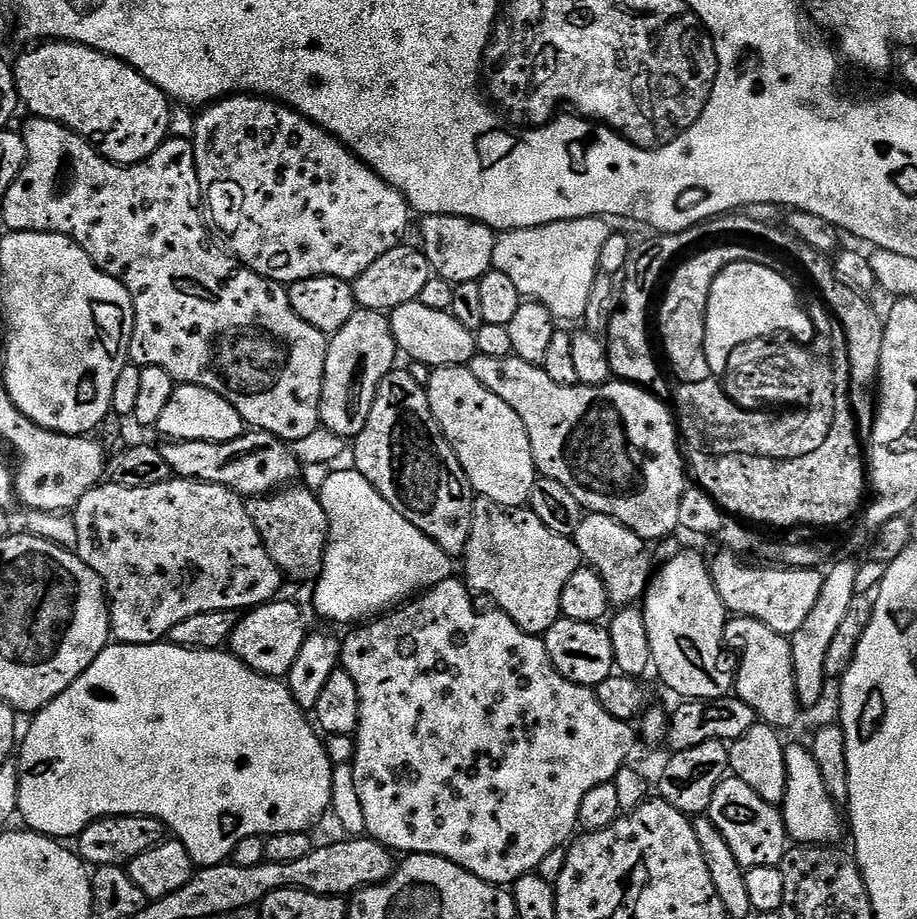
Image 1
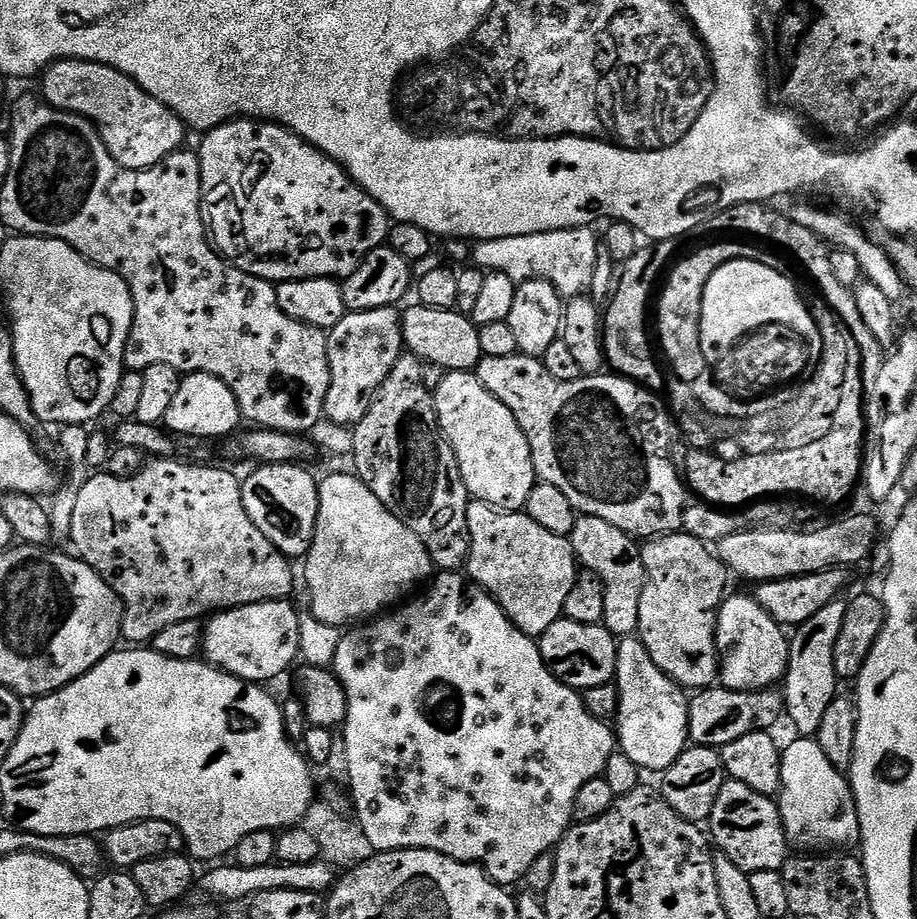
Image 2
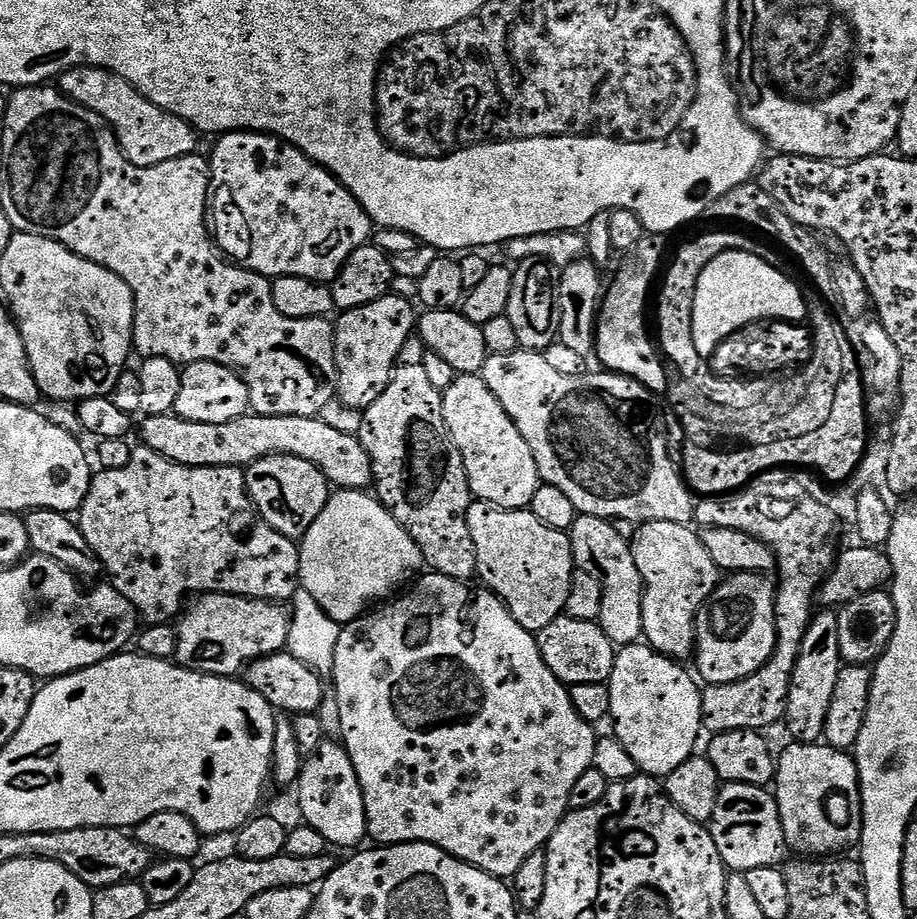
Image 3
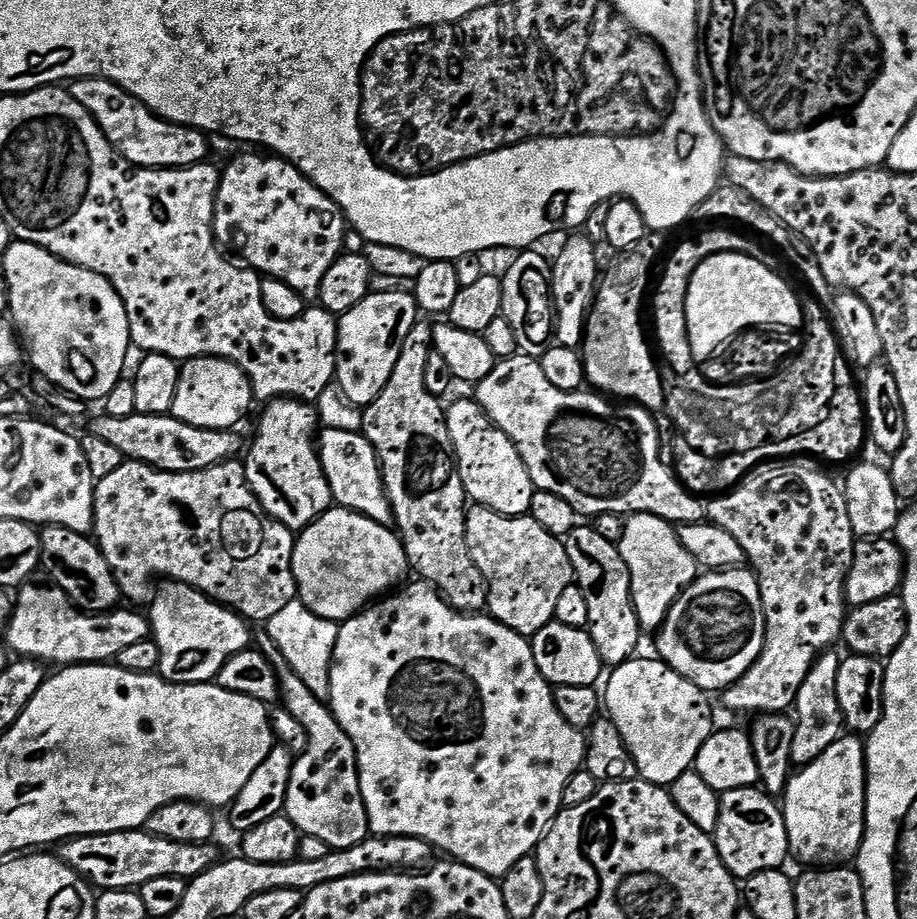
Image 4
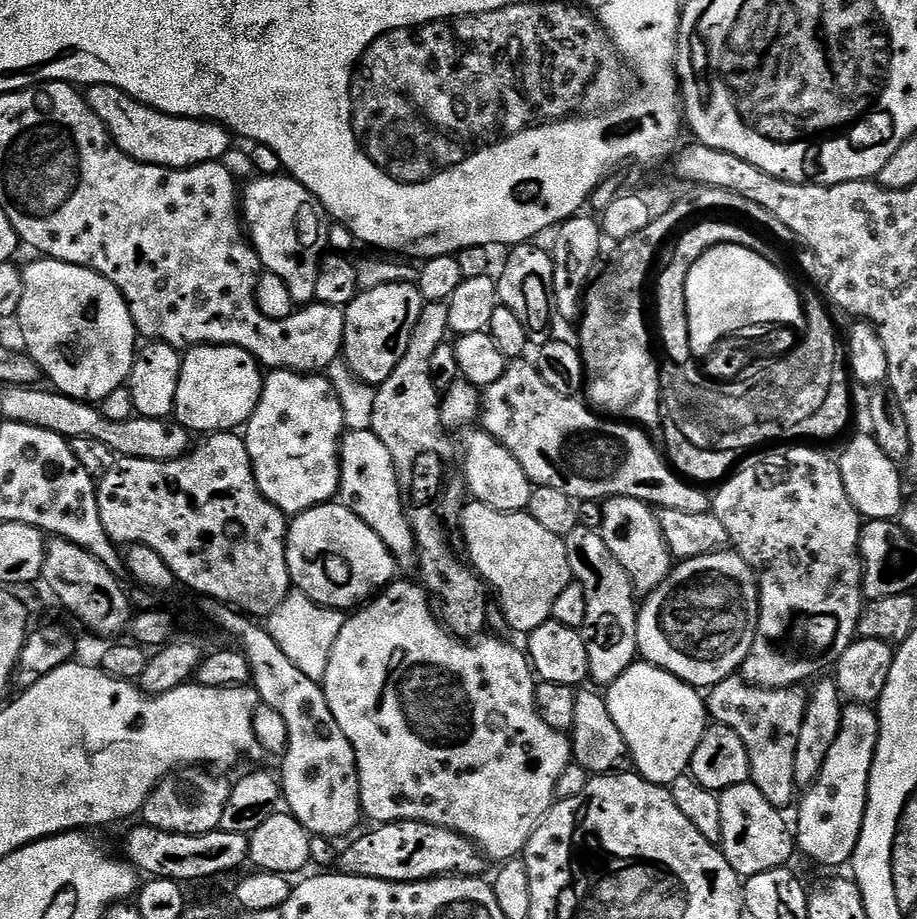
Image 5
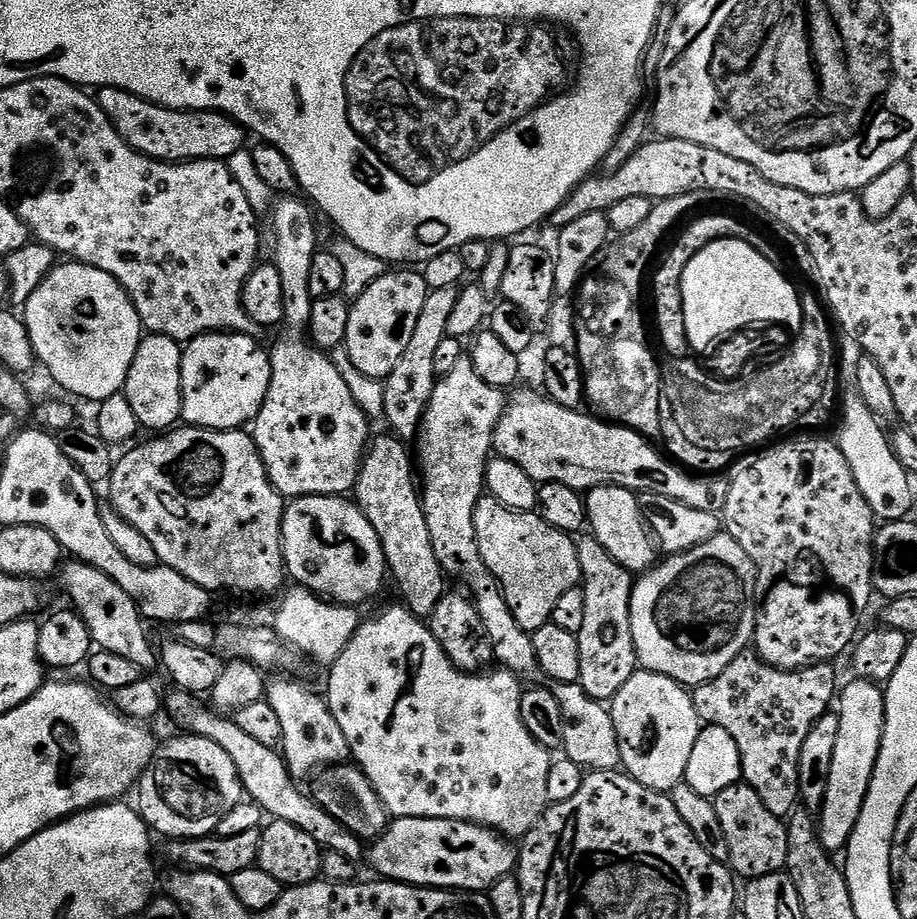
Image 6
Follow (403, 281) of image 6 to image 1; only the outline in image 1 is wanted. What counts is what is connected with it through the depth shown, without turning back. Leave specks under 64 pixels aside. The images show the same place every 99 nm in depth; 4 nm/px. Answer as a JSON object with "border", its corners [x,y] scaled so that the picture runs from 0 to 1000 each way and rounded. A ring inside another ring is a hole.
{"border":[[[389,334],[382,350],[373,359],[361,362],[358,371],[349,434],[350,462],[376,477],[389,474],[395,464],[399,464],[399,455],[403,455],[417,411],[429,404],[432,387],[434,380],[426,347],[418,339]]]}

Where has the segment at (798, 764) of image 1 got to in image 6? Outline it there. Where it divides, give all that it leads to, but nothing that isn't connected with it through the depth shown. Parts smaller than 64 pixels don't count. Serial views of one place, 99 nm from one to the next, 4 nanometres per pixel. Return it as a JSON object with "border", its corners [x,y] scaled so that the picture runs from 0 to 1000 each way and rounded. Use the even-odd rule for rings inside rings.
{"border":[[[929,738],[914,753],[914,807],[909,811],[909,829],[905,834],[905,847],[901,855],[901,868],[892,885],[892,904],[896,921],[912,929],[924,924],[925,914],[940,886],[940,877],[947,867],[947,856],[957,829],[957,820],[964,802],[965,750],[956,741]]]}

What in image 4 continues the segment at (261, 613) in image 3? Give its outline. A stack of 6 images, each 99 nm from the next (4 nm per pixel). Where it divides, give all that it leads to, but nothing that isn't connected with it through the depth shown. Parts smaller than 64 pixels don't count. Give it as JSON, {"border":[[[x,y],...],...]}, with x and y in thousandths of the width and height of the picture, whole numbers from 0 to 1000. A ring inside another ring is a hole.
{"border":[[[179,629],[169,637],[159,669],[174,708],[172,733],[186,744],[232,743],[242,725],[276,700],[272,676],[256,662],[242,658],[212,638],[193,631]]]}

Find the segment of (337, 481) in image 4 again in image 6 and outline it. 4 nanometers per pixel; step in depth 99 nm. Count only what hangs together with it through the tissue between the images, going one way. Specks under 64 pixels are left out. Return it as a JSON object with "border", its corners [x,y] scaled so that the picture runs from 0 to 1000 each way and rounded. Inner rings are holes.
{"border":[[[422,473],[411,479],[409,476],[398,491],[388,521],[386,547],[403,572],[408,572],[408,581],[412,581],[417,590],[419,613],[426,630],[427,627],[432,630],[432,640],[441,652],[437,653],[439,661],[456,671],[465,672],[486,647],[486,628],[480,613],[473,607],[473,596],[469,594],[460,535],[451,521],[451,501],[447,487],[445,492],[439,478]]]}

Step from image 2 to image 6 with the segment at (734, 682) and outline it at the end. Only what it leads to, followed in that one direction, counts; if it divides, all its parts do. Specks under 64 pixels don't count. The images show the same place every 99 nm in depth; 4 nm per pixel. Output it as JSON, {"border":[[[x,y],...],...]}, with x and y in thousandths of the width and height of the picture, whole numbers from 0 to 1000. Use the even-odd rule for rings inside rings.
{"border":[[[782,581],[752,598],[725,604],[689,637],[687,686],[697,726],[703,731],[722,733],[755,751],[783,738],[783,733],[787,733],[787,729],[792,729],[792,725],[821,700],[824,690],[823,646],[824,624],[814,598],[809,598],[798,583]]]}

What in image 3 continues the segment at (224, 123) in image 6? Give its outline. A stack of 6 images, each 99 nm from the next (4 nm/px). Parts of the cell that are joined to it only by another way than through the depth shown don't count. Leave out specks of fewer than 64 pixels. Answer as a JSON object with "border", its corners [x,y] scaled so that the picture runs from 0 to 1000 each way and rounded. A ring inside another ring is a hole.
{"border":[[[77,74],[75,78],[69,78],[63,84],[63,95],[67,101],[80,109],[82,113],[88,113],[94,120],[98,120],[113,129],[115,135],[126,147],[126,156],[130,157],[135,171],[146,181],[152,183],[172,181],[177,176],[185,176],[190,172],[208,170],[215,164],[216,145],[208,135],[204,135],[198,128],[168,115],[168,111],[164,111],[155,102],[150,102],[146,98],[146,94],[142,94],[142,89],[137,89],[137,85],[129,85],[129,81],[124,81],[120,76]]]}

